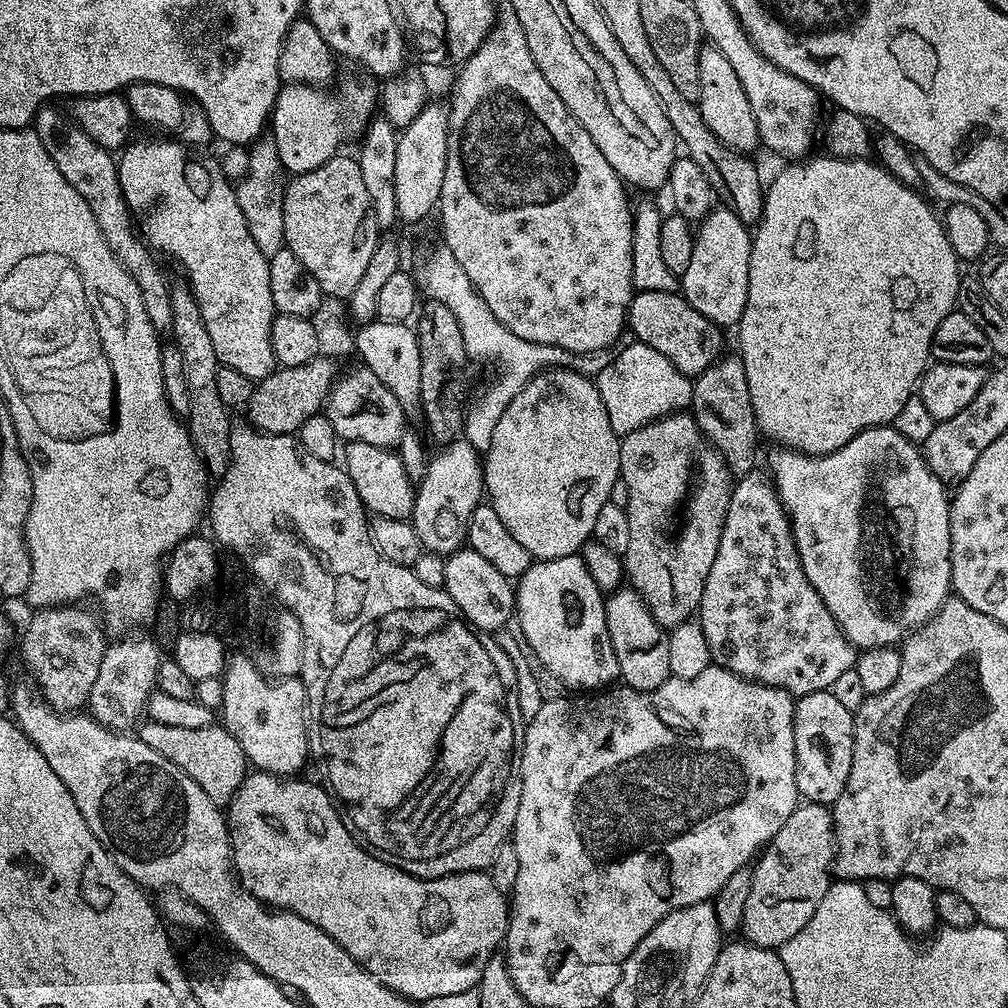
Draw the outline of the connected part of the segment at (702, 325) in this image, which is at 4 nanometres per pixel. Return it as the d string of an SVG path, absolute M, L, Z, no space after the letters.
M637 291L628 308L628 324L639 343L649 344L658 350L658 354L670 358L677 370L689 378L700 376L721 359L725 351L721 325L698 314L698 310L694 310L694 306L690 306L683 295L676 292Z

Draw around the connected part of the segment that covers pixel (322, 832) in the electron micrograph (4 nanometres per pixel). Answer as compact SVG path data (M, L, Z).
M259 770L249 771L242 786L236 791L235 798L227 805L226 819L228 821L228 841L232 844L232 867L235 875L242 881L243 887L250 890L252 895L257 896L265 906L273 910L293 912L306 918L311 924L319 926L327 936L334 938L334 942L341 944L346 950L346 954L350 954L350 958L358 961L371 976L378 978L380 984L394 990L399 996L405 996L407 1000L423 1002L442 998L446 994L473 991L480 983L482 970L486 970L486 962L490 962L490 958L497 955L499 948L496 947L499 944L501 947L508 935L510 904L505 893L500 892L498 886L494 886L491 875L484 870L454 872L451 876L433 875L431 878L412 875L411 871L361 848L356 839L348 833L348 828L340 818L333 797L319 783L311 784L308 780L300 779L272 776L269 772Z

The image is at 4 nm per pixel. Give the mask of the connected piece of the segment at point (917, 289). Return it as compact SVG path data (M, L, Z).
M825 154L817 160L813 158L805 159L803 162L792 162L784 168L776 176L776 181L766 188L764 197L764 213L760 216L760 223L755 225L754 235L752 237L752 257L750 258L750 282L748 283L748 297L746 298L746 310L742 314L738 325L740 331L740 349L738 355L744 362L744 373L746 374L746 382L750 386L750 402L754 406L754 414L756 415L756 427L761 433L764 432L772 440L777 440L777 445L783 446L785 449L802 452L805 456L825 456L827 452L838 450L842 446L846 446L846 442L850 442L858 434L862 434L868 428L883 428L891 425L898 418L898 410L902 410L902 406L906 406L906 402L917 391L921 376L924 375L930 364L932 356L932 339L938 330L938 326L942 326L942 318L946 318L954 311L958 304L960 295L960 282L962 279L961 261L958 259L956 252L950 246L948 236L944 232L944 226L939 215L932 213L932 208L926 201L920 197L921 193L915 188L908 188L903 185L898 178L894 177L881 167L879 163L873 162L871 159L862 160L842 160L833 158L831 155Z

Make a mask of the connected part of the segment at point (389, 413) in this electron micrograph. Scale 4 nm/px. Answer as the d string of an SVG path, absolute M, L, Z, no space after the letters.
M363 366L353 376L341 375L332 385L326 403L326 415L334 422L334 430L341 441L370 442L370 446L378 446L389 450L399 445L406 427L406 417L398 398L374 374Z

